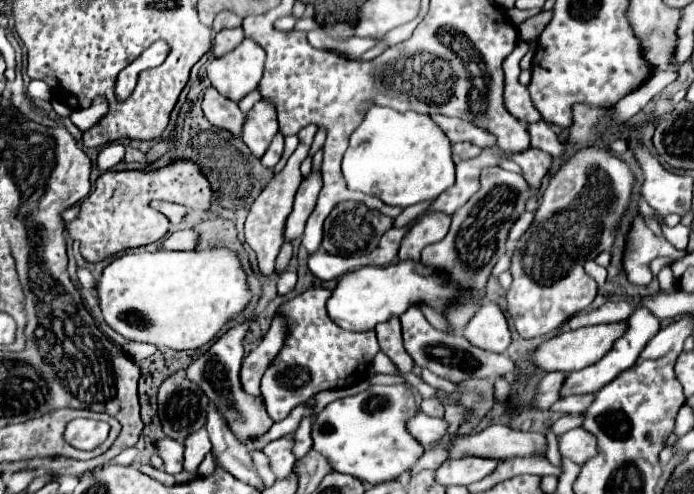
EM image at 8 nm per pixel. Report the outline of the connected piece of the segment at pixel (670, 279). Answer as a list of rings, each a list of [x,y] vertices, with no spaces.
[[[665,265],[661,271],[659,271],[659,275],[657,275],[657,279],[659,279],[659,285],[663,287],[663,289],[671,289],[671,291],[677,291],[677,281],[675,281],[675,277],[673,277],[673,271],[671,271],[671,265]]]

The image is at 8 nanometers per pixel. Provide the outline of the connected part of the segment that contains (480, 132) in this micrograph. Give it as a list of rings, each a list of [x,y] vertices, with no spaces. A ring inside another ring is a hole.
[[[429,115],[441,129],[443,133],[449,137],[451,145],[455,143],[463,143],[463,141],[469,141],[477,147],[493,147],[497,143],[497,137],[491,135],[489,131],[465,121],[465,119],[459,119],[459,117],[445,117],[445,115]]]

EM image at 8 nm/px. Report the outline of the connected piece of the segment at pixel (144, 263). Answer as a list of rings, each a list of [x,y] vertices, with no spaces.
[[[215,247],[201,251],[159,249],[123,255],[105,267],[97,285],[97,297],[105,321],[125,339],[183,351],[199,349],[201,345],[215,339],[215,335],[235,315],[241,315],[247,309],[253,293],[247,285],[247,273],[241,265],[239,255],[227,247]]]

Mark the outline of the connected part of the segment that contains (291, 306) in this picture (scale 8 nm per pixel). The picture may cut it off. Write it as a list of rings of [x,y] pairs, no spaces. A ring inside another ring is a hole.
[[[317,287],[281,305],[281,311],[289,317],[289,337],[261,379],[261,395],[273,421],[285,419],[297,405],[319,391],[351,387],[355,381],[365,379],[373,357],[380,350],[375,330],[367,333],[341,331],[341,327],[329,319],[325,311],[329,295],[329,289]]]

